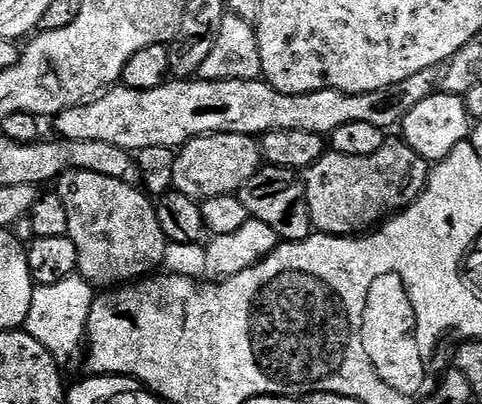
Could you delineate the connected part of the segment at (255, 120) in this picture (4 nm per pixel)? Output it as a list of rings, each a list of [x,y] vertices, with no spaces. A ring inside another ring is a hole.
[[[431,66],[415,76],[409,76],[390,88],[378,88],[378,92],[347,94],[337,90],[323,90],[309,94],[283,94],[275,90],[269,82],[257,80],[222,80],[221,82],[201,82],[199,80],[168,80],[164,85],[149,90],[132,90],[126,85],[117,84],[101,93],[95,100],[83,102],[80,106],[66,108],[55,115],[56,130],[65,142],[74,140],[103,140],[105,144],[118,144],[118,148],[139,152],[142,148],[171,146],[179,148],[191,138],[203,134],[251,134],[263,136],[270,132],[314,132],[330,136],[334,128],[346,124],[374,124],[385,132],[399,127],[406,112],[411,112],[417,104],[422,104],[441,85],[442,74],[437,67]]]

